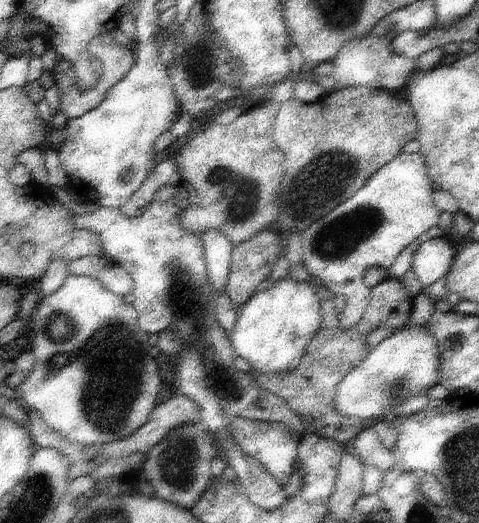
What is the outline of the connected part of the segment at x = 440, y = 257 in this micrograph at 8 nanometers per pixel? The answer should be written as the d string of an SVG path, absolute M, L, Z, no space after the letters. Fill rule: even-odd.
M444 236L432 238L416 248L410 268L416 280L422 284L422 288L426 288L434 284L438 278L442 278L444 274L448 274L454 256L456 250L452 248L450 240L446 240Z

